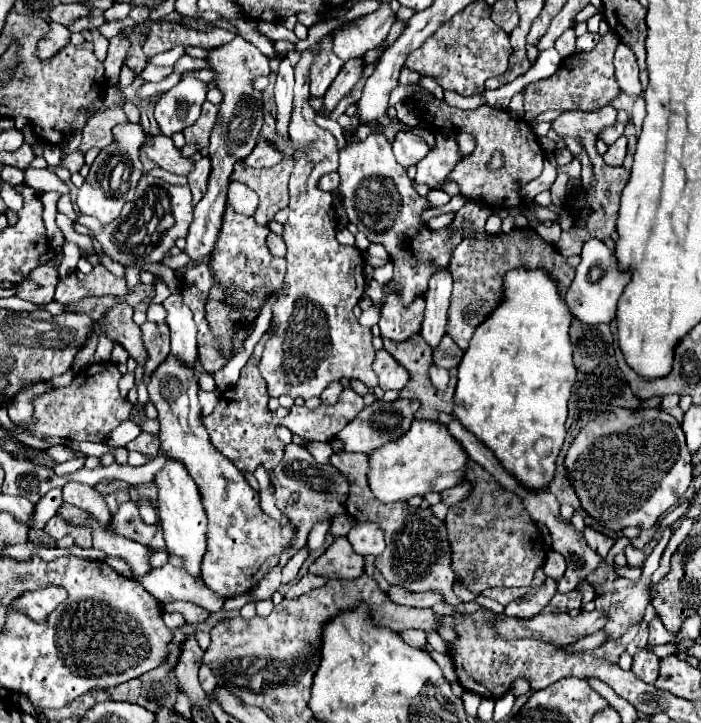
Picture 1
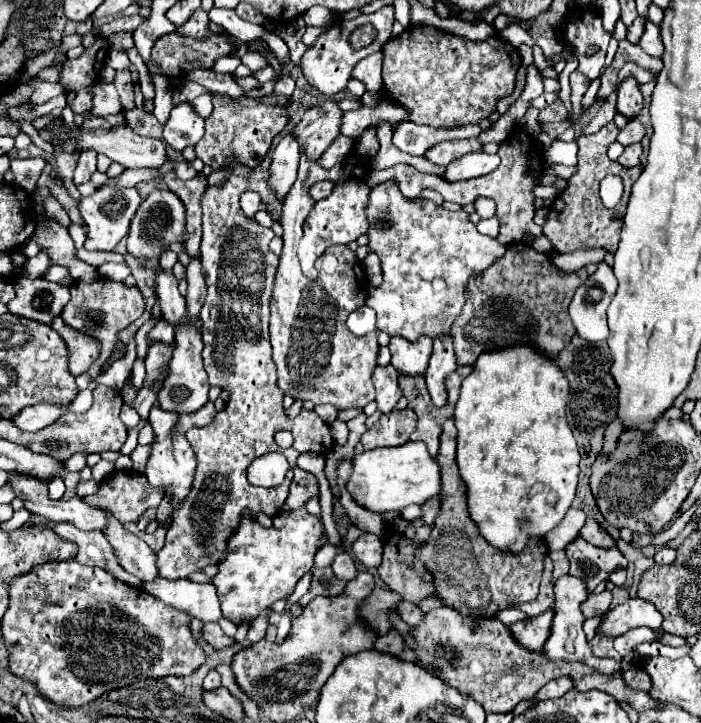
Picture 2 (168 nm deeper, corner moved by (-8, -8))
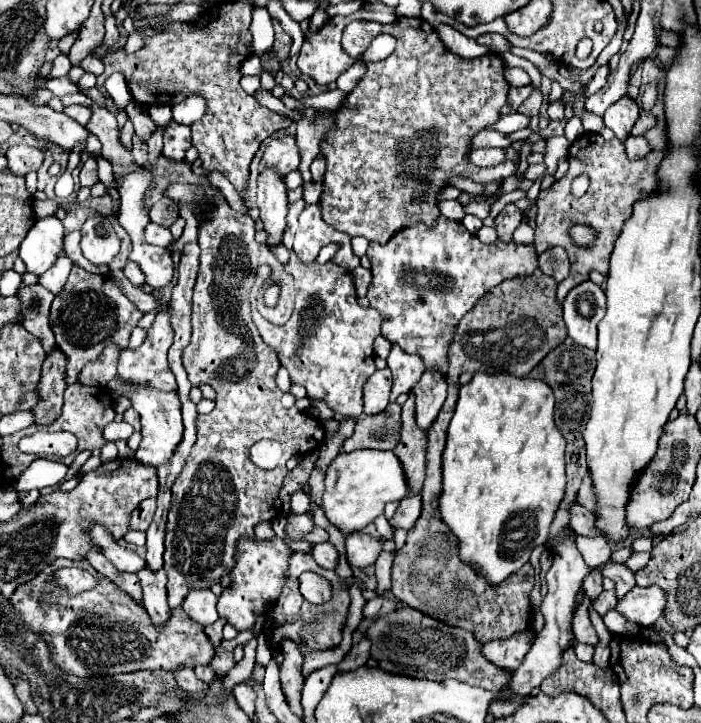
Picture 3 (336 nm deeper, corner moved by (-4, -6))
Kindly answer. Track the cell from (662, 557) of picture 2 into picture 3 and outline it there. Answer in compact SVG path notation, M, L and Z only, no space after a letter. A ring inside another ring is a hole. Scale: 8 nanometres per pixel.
M634 552L624 564L630 568L630 570L640 570L640 568L644 568L646 564L650 562L650 552Z

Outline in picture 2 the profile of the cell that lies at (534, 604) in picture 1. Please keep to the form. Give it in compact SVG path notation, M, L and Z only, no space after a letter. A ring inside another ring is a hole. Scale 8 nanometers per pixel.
M548 610L536 618L530 618L526 622L516 622L516 624L508 626L508 630L512 632L512 636L516 636L516 642L522 648L540 652L548 638L550 624L552 624L552 610Z

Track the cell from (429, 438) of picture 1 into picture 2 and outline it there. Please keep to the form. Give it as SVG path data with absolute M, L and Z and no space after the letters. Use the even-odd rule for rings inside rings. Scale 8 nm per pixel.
M408 442L400 448L376 448L352 458L352 474L346 482L352 500L376 514L402 510L410 504L424 504L440 492L440 466L428 454L424 442Z

